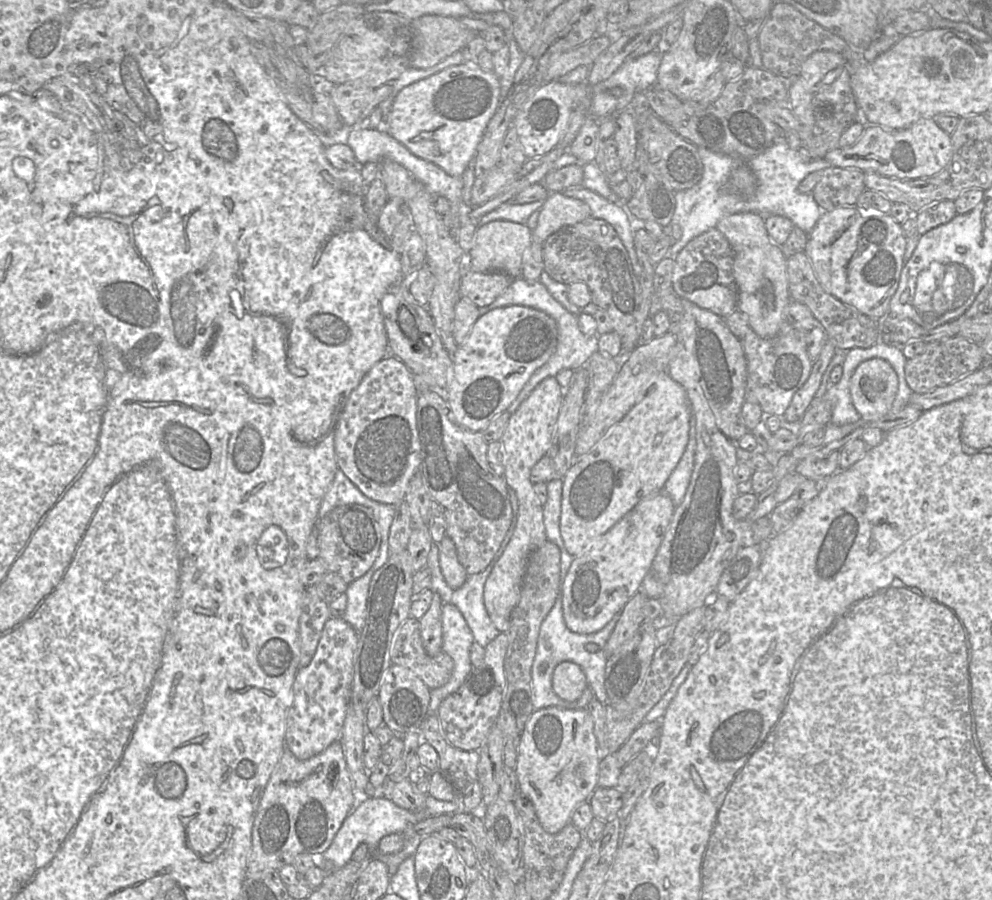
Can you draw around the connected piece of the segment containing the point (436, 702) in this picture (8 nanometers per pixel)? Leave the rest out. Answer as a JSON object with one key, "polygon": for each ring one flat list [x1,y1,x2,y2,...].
{"polygon":[[448,603,441,608,442,651,453,660,453,672,449,681,442,687,430,690,428,714,437,713,441,702,456,692,472,670,470,649,474,637,459,609]]}

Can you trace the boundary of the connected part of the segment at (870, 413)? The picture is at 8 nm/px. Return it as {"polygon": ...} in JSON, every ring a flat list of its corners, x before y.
{"polygon":[[884,359,861,362,850,379,853,406,864,421,878,420,890,410,898,388,898,377]]}

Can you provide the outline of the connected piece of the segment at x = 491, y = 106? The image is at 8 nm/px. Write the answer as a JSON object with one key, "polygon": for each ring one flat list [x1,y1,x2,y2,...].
{"polygon":[[462,63,404,87,388,116,388,134,415,156,432,162,448,175,462,177,471,163,487,125,501,105,500,81,493,71]]}

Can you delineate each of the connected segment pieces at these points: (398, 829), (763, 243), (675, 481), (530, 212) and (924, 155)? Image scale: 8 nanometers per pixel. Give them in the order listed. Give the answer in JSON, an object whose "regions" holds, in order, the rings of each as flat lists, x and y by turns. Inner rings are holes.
{"regions":[[[426,794,425,809,416,813,397,806,390,798,384,796,370,797,364,801,358,801,338,830,329,848,321,856,326,864,331,864,336,869,341,868,352,860,353,853,360,844,366,844,372,851,372,857,383,861,387,866,389,875,392,876,404,860,413,858,421,840,425,838,413,834,412,826,424,819,441,815,453,815,457,811,458,805,456,801,440,801,428,794],[390,834,405,836,403,848,397,853,379,854,377,849,380,840]],[[741,212,722,218,715,227,729,241,734,252,733,276,738,291,737,309,747,317,751,329,761,338,772,338,781,330,785,309,790,302,787,260,781,247,774,244,765,228,765,216,756,212]],[[692,426,685,452,678,465,667,479,662,491,672,499,675,507,677,507,683,501,688,488,694,467,695,449,696,437,694,427]],[[540,200,526,204,516,204,514,202,504,203,495,210,487,213,477,223,482,226,492,221,505,220,518,224,525,224,530,230,534,230,537,226,539,218,539,210,545,201]],[[924,118,904,129,866,126,854,145,833,149,822,159,828,161,832,167,856,168,899,179,918,179,936,175,950,162,951,157,951,135,939,127,936,119]]]}

